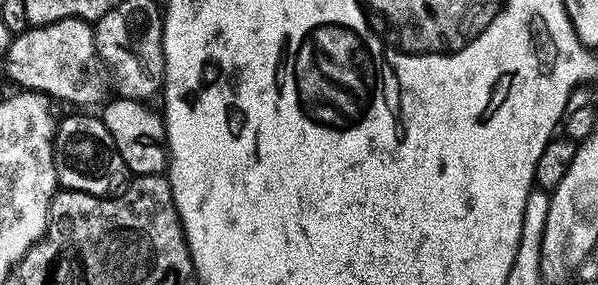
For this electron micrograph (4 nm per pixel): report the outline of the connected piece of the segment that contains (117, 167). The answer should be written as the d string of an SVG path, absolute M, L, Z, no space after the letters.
M70 111L66 118L59 120L54 127L54 166L58 183L62 189L71 189L87 193L93 197L115 196L127 184L128 170L124 159L120 159L120 151L116 151L116 143L112 143L112 135L108 135L108 127L104 127L101 116L94 117L90 111Z

